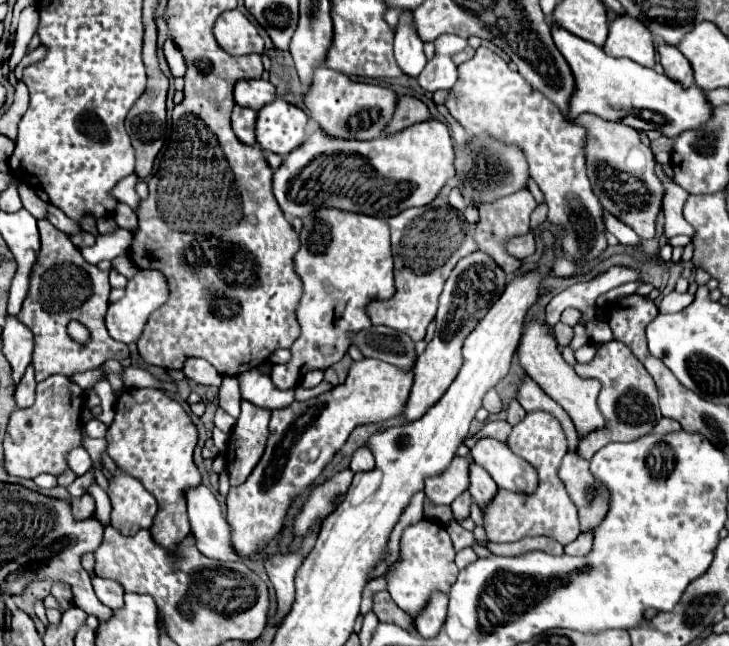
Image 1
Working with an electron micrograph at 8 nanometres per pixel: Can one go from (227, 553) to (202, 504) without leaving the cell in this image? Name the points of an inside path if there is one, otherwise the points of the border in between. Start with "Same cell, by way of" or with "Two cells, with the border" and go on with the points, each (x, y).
Same cell, by way of (218, 528)

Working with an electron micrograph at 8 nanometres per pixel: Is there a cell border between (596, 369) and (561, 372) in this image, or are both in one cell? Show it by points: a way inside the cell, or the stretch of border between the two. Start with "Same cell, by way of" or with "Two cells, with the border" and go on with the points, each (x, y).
Two cells, with the border (573, 367), (582, 379), (598, 380), (601, 382), (597, 406), (605, 419), (604, 428), (596, 429), (584, 436), (579, 436)

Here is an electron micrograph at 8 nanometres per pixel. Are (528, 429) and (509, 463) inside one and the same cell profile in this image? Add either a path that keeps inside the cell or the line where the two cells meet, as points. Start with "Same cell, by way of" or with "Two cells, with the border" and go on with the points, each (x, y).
Two cells, with the border (497, 488), (513, 491), (514, 493), (532, 494), (538, 486), (538, 476), (534, 466), (530, 465), (525, 459), (518, 457), (508, 447), (506, 442)

